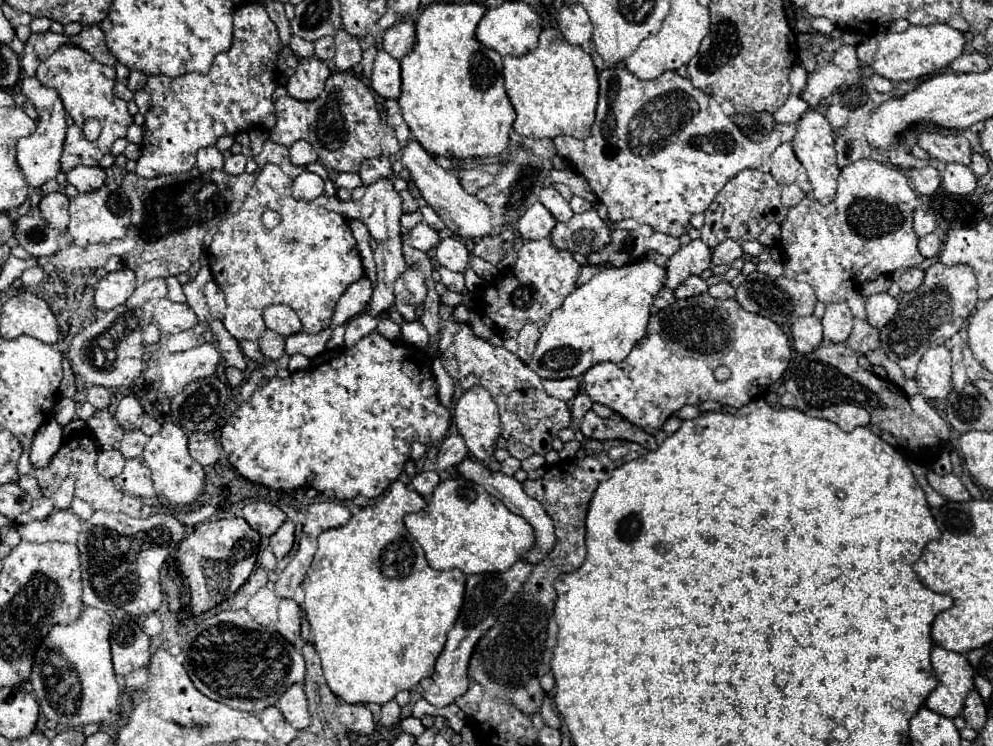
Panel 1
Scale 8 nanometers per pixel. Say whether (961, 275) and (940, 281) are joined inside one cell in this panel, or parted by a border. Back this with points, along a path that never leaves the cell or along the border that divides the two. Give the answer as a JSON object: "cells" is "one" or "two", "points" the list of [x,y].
{"cells":"one","points":[[952,276]]}

